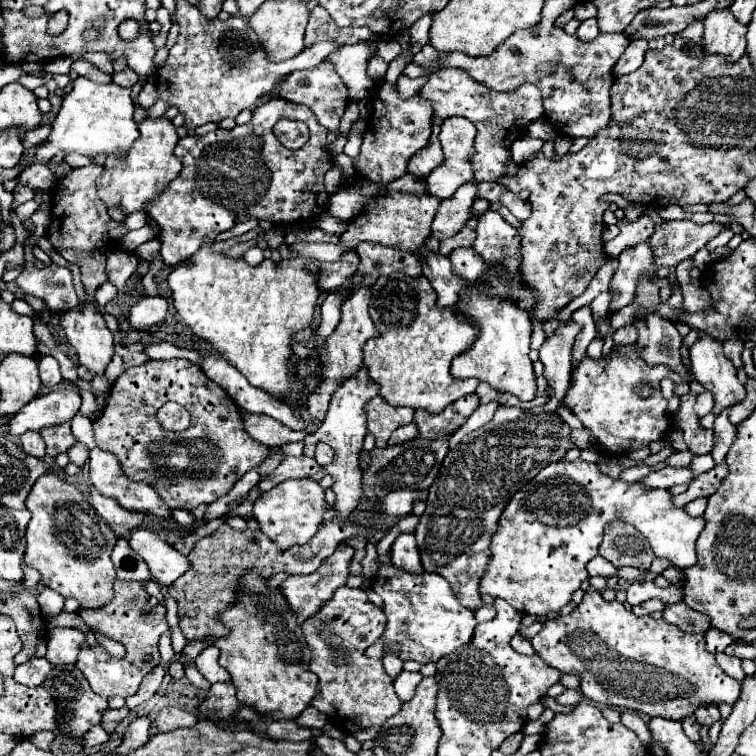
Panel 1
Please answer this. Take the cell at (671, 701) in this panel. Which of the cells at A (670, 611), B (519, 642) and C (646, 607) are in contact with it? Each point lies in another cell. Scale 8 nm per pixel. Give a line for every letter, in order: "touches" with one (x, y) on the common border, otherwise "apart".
A: touches (679, 627)
B: touches (532, 647)
C: touches (638, 615)

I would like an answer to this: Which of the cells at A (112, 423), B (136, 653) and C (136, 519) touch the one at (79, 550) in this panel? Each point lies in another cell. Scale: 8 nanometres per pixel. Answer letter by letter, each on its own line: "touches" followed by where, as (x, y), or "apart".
A: apart
B: touches (105, 604)
C: touches (100, 517)

